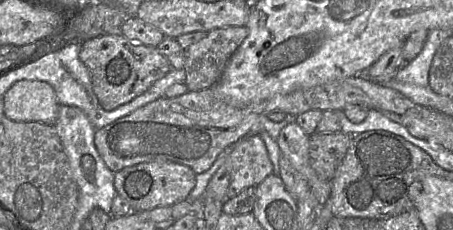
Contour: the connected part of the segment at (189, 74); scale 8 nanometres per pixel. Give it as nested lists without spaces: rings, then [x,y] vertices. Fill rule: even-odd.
[[[229,26],[213,29],[198,42],[185,49],[185,84],[190,91],[199,91],[217,84],[232,54],[248,35],[248,27]]]

